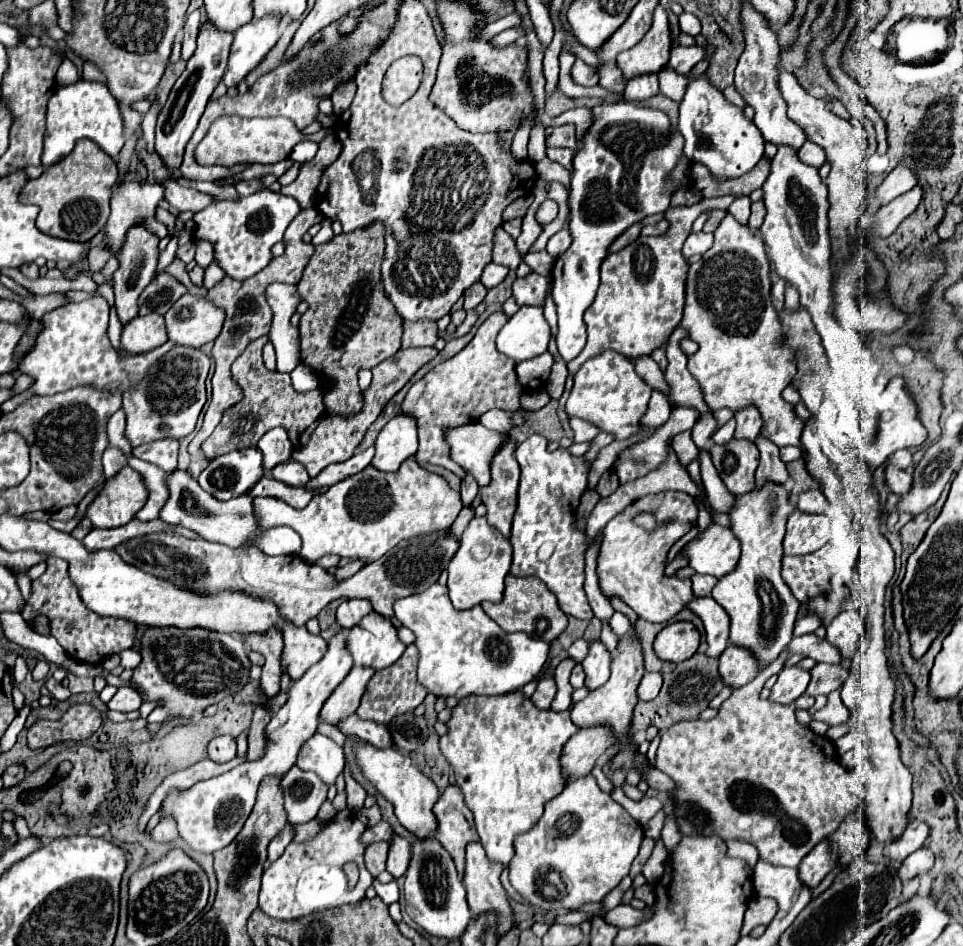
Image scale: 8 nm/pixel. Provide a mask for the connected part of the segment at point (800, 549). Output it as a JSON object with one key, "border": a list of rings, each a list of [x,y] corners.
{"border":[[[791,512],[787,518],[787,530],[783,548],[785,554],[811,554],[829,542],[831,520],[825,514],[805,514]]]}

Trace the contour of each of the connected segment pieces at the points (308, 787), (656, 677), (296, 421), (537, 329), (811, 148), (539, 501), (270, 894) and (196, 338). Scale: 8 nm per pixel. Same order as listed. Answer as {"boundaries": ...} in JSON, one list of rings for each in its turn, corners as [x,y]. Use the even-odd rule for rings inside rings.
{"boundaries":[[[[289,770],[283,778],[285,812],[291,824],[305,824],[317,816],[319,806],[327,800],[327,784],[317,774],[305,774],[303,770]]],[[[645,672],[643,680],[639,684],[639,698],[641,700],[653,700],[659,694],[661,684],[663,684],[663,678],[659,672]]],[[[269,336],[257,338],[255,342],[251,342],[241,356],[233,362],[231,366],[231,374],[235,378],[235,382],[243,388],[245,398],[243,402],[235,404],[233,410],[227,410],[227,414],[223,414],[221,424],[215,428],[215,432],[203,442],[201,450],[203,454],[213,460],[221,454],[227,454],[229,450],[239,450],[245,446],[255,446],[259,442],[259,438],[269,432],[275,426],[283,426],[289,432],[289,438],[295,446],[299,446],[301,434],[307,428],[315,428],[319,424],[319,420],[325,416],[325,406],[323,406],[323,392],[319,388],[307,392],[307,394],[299,394],[293,386],[291,386],[291,378],[289,374],[281,374],[281,372],[269,372],[263,364],[261,358],[261,350],[265,346],[265,342],[269,342]]],[[[523,306],[503,326],[497,336],[497,348],[501,354],[515,358],[515,362],[531,360],[549,346],[549,324],[543,318],[543,310],[535,306]]],[[[805,142],[799,150],[798,156],[803,164],[807,166],[815,166],[815,168],[821,168],[825,164],[825,154],[823,150],[819,150],[819,146],[811,144],[811,142]]],[[[537,434],[517,446],[515,458],[521,466],[521,480],[511,530],[511,574],[541,578],[557,596],[559,606],[567,616],[589,620],[593,618],[593,612],[583,590],[587,536],[575,528],[575,514],[579,498],[587,490],[591,464],[583,456],[573,456],[569,450],[563,450],[563,454],[549,454],[547,440]]],[[[347,818],[347,820],[331,820],[323,824],[321,832],[299,844],[291,842],[285,852],[263,872],[263,884],[259,894],[259,906],[267,916],[277,920],[295,920],[301,916],[307,916],[317,910],[337,908],[343,904],[355,904],[363,900],[365,890],[373,884],[373,876],[363,866],[363,852],[365,844],[361,842],[361,834],[365,832],[367,824],[363,824],[359,818]],[[345,862],[357,862],[361,876],[353,890],[347,888],[347,876],[343,872]]],[[[185,294],[165,314],[169,340],[181,346],[201,348],[213,342],[223,326],[225,312],[205,296]]]]}

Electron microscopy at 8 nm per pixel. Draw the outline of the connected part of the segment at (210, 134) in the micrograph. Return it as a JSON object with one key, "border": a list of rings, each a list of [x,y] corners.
{"border":[[[223,116],[217,118],[207,130],[205,138],[195,148],[195,162],[201,166],[225,166],[233,168],[237,164],[275,164],[285,160],[293,146],[301,140],[312,140],[320,143],[325,137],[334,134],[333,128],[321,129],[311,135],[303,135],[295,122],[285,116],[275,118],[239,118],[239,116]]]}

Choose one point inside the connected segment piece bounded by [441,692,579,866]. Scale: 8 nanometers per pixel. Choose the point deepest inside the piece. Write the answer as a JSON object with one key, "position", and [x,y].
{"position":[505,752]}

